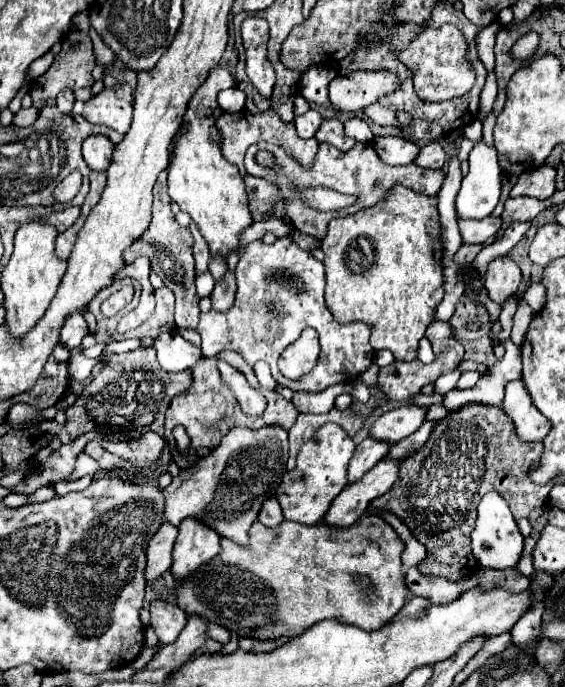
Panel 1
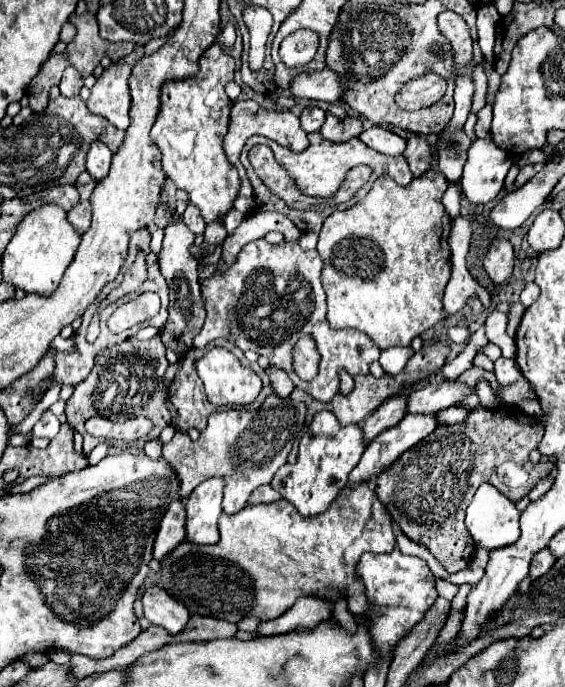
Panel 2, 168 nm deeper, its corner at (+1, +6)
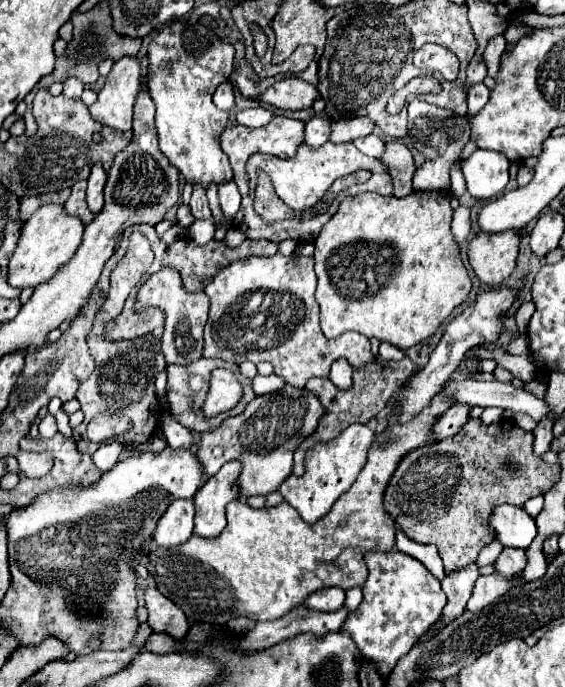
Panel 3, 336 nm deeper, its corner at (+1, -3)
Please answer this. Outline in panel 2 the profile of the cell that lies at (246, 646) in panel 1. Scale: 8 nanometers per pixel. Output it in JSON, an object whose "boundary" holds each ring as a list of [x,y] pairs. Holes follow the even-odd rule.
{"boundary":[[[299,597],[299,601],[283,613],[283,617],[277,617],[275,621],[265,621],[259,625],[259,635],[281,635],[289,633],[295,627],[315,627],[319,621],[325,621],[333,615],[333,605],[327,605],[327,601],[319,601],[319,597]]]}

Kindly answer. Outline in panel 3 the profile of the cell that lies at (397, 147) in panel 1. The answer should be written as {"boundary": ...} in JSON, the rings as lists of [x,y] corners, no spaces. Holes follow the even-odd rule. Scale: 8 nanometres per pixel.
{"boundary":[[[369,134],[365,138],[359,138],[355,140],[355,146],[367,154],[367,156],[373,156],[373,158],[381,158],[385,154],[385,140],[379,138],[377,134]]]}

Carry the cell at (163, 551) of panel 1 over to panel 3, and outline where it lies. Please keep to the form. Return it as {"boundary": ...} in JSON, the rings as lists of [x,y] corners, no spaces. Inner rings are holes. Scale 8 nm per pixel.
{"boundary":[[[175,500],[159,520],[153,534],[155,544],[169,548],[187,542],[193,534],[193,514],[193,500]]]}

